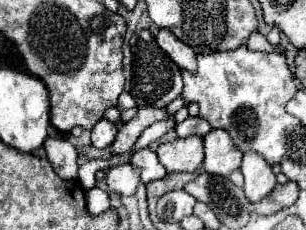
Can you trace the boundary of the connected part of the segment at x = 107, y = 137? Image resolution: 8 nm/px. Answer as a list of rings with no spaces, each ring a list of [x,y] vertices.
[[[100,120],[92,128],[92,146],[96,146],[96,148],[108,148],[114,142],[116,134],[118,134],[118,128],[112,122]]]

